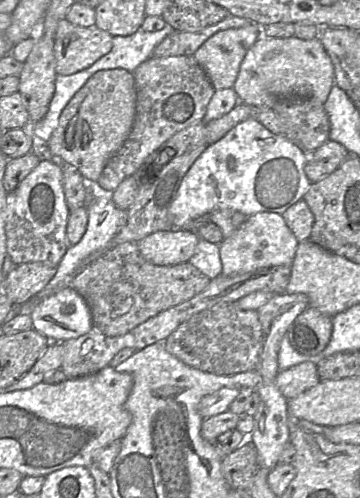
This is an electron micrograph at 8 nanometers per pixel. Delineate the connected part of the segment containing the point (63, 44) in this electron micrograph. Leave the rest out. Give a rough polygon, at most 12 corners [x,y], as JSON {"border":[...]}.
{"border":[[66,18],[54,37],[57,75],[84,70],[112,36]]}

